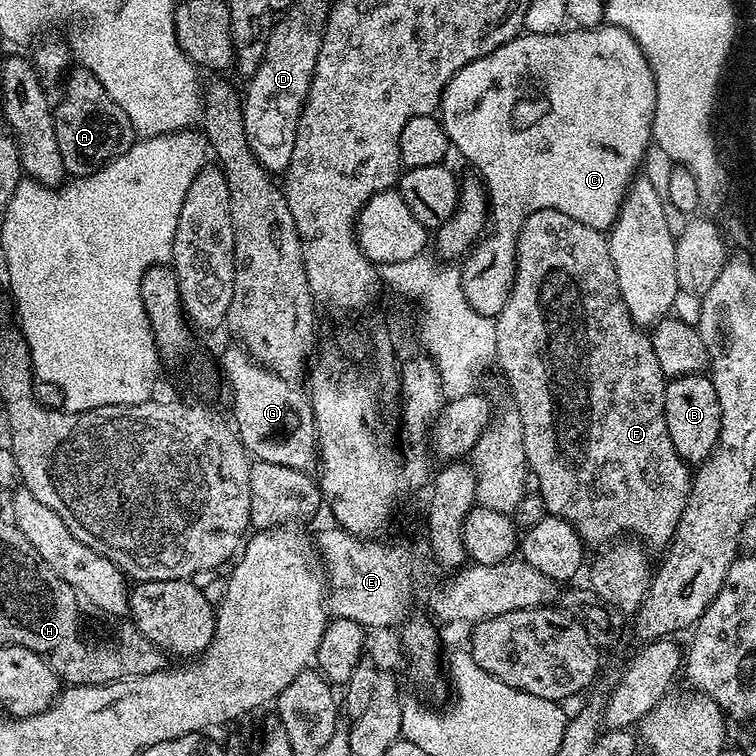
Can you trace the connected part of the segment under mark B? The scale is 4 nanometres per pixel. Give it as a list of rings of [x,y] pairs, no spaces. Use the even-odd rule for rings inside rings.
[[[711,375],[671,377],[664,386],[664,417],[670,442],[674,442],[674,450],[678,450],[684,463],[689,466],[703,464],[718,442],[722,422],[718,394],[712,385]]]

